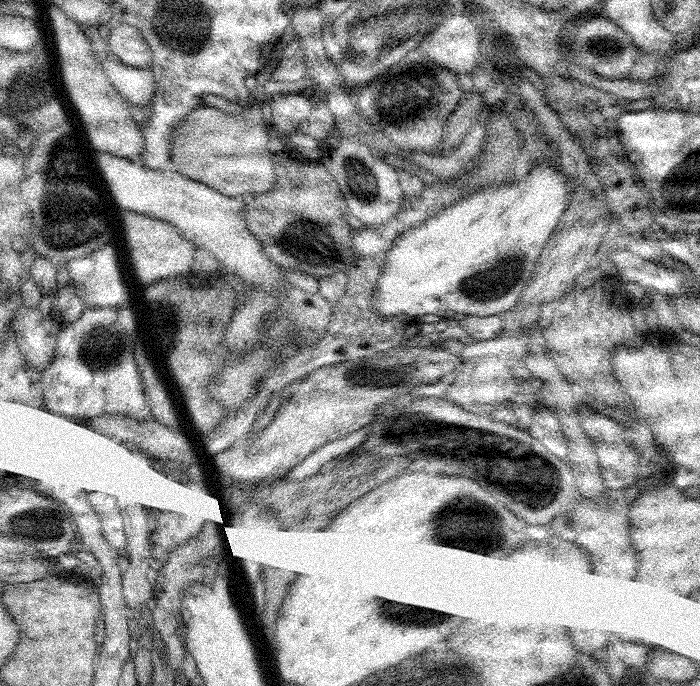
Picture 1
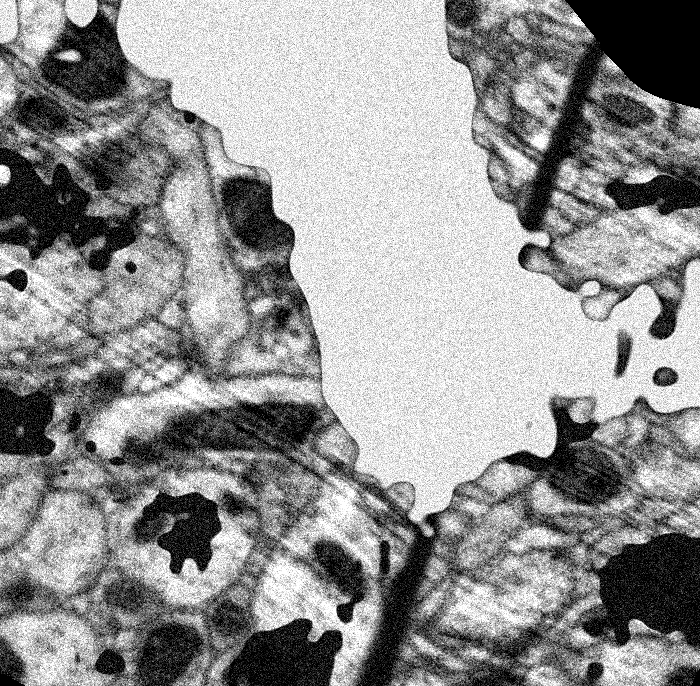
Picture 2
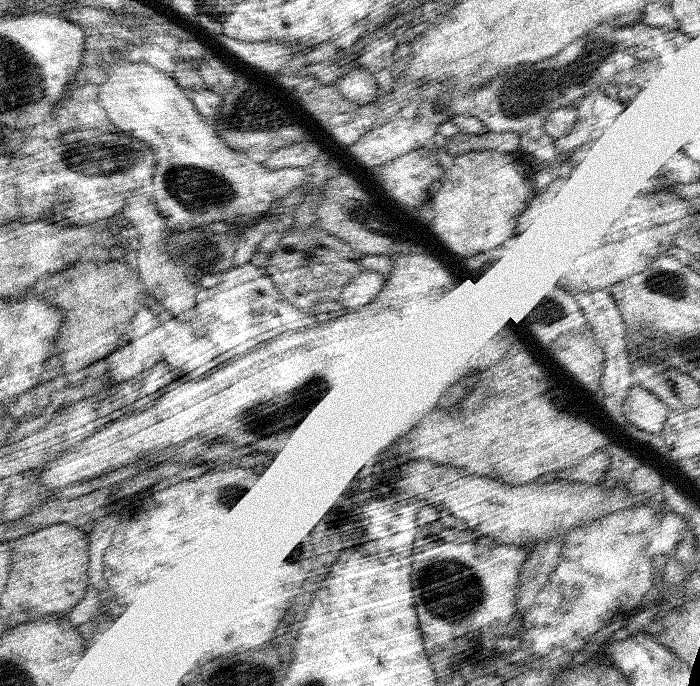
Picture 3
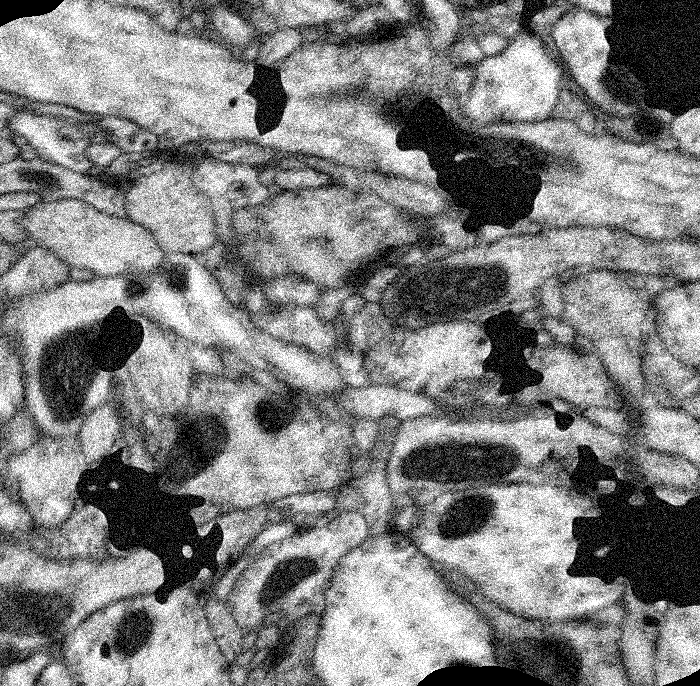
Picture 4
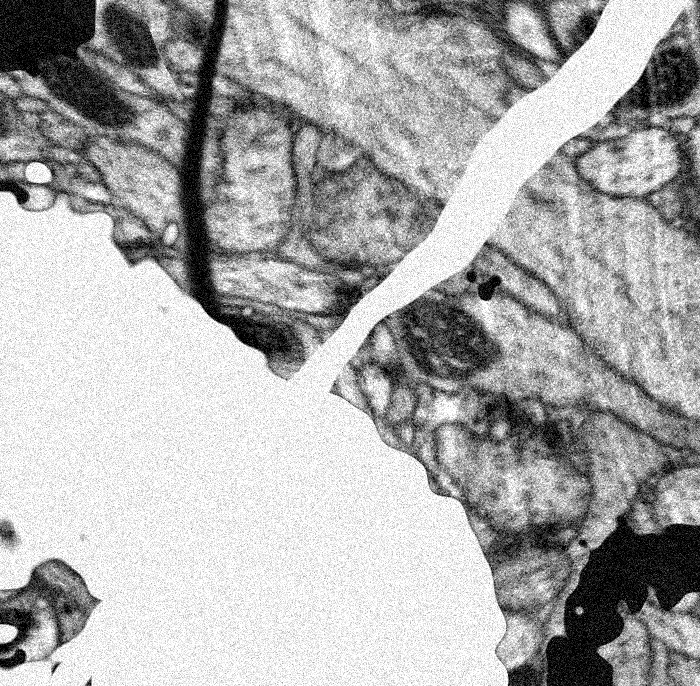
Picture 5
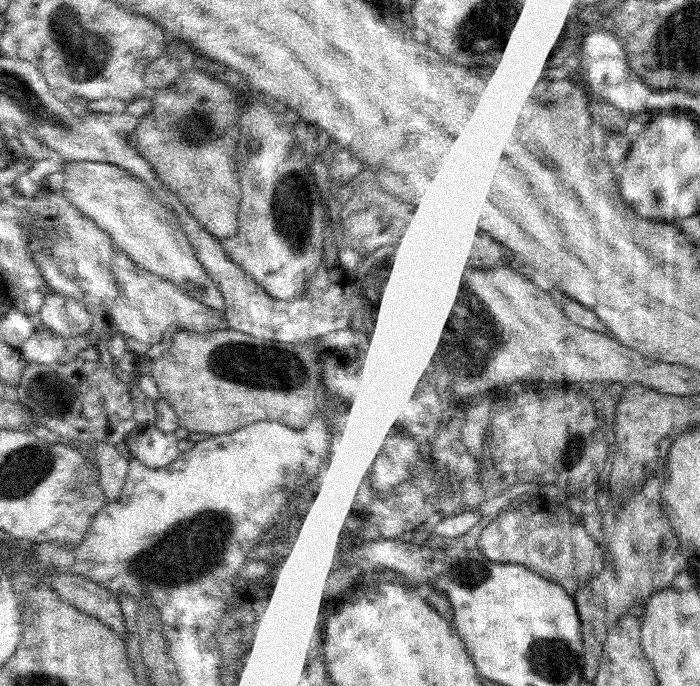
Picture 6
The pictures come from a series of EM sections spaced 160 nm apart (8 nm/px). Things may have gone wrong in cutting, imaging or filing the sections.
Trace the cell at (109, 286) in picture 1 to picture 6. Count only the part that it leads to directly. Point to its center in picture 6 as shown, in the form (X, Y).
(65, 314)

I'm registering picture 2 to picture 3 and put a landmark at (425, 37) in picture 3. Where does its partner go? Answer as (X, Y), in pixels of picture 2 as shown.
(512, 52)

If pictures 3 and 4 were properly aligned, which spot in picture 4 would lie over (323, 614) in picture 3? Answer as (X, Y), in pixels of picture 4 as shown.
(416, 584)

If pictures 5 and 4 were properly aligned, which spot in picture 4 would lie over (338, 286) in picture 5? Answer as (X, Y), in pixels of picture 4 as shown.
(342, 303)

